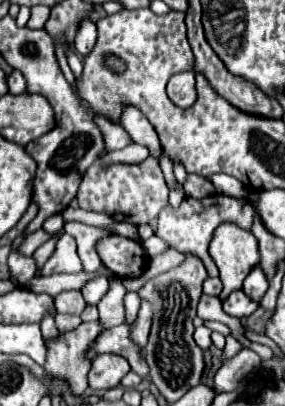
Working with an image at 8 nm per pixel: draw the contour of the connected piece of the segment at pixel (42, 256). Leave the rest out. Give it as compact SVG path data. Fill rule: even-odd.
M59 236L53 237L52 239L45 242L42 246L40 246L36 250L36 252L34 252L33 258L36 260L36 265L37 265L35 277L39 277L40 268L52 255L53 251L55 250L55 246L58 239L59 239Z

